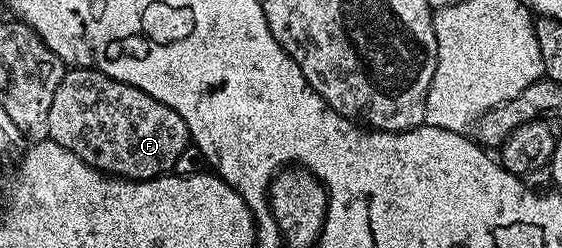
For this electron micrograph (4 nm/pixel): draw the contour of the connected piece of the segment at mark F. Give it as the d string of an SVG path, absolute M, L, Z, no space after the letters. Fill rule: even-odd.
M75 67L65 72L62 83L58 83L58 91L54 91L54 103L50 103L48 116L47 140L66 147L66 151L74 151L78 159L82 159L99 173L124 177L128 181L149 181L171 174L174 163L178 163L178 155L182 155L182 151L190 143L182 115L166 107L166 103L146 95L146 91L138 91L138 87L130 87L130 83L110 79L96 69Z

